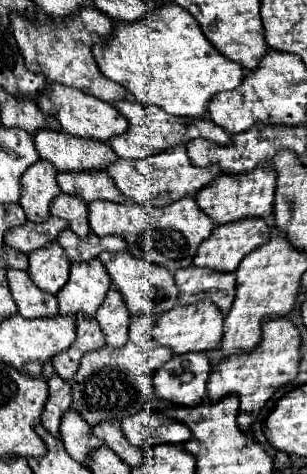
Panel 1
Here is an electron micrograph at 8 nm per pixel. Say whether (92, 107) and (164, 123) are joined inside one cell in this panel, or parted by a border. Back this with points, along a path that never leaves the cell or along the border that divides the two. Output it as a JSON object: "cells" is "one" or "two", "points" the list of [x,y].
{"cells":"two","points":[[109,142],[113,137],[124,134],[129,126],[128,121],[114,108],[114,105]]}

